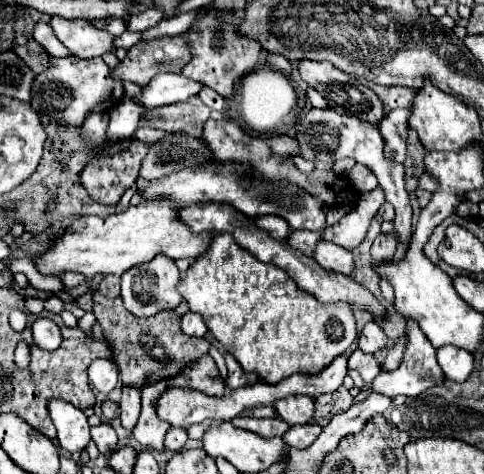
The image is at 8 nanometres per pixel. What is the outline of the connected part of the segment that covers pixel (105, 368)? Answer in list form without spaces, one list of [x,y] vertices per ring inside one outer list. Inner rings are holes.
[[[108,359],[94,361],[94,365],[90,365],[90,369],[88,369],[88,377],[90,377],[92,385],[96,387],[96,391],[106,393],[106,395],[118,385],[118,369]]]

